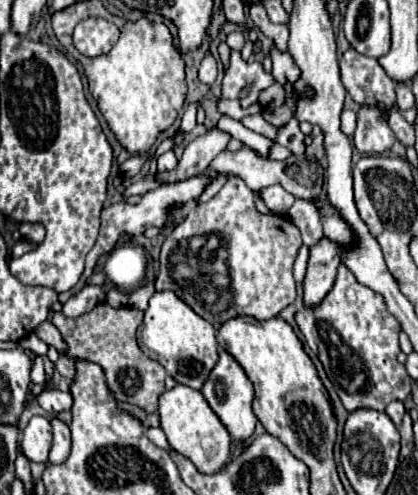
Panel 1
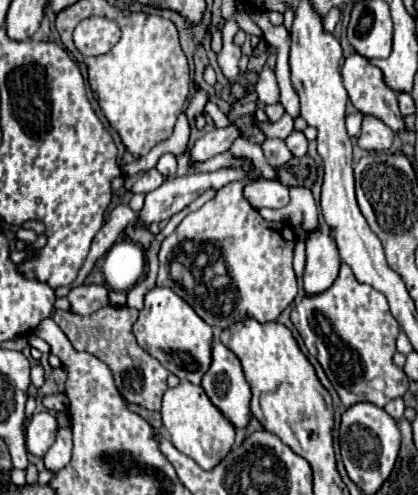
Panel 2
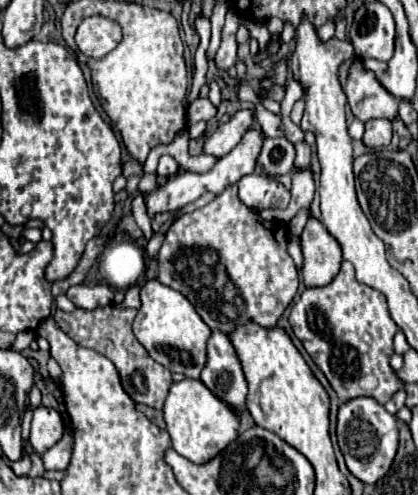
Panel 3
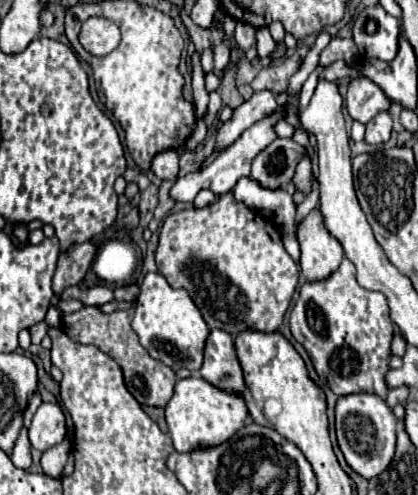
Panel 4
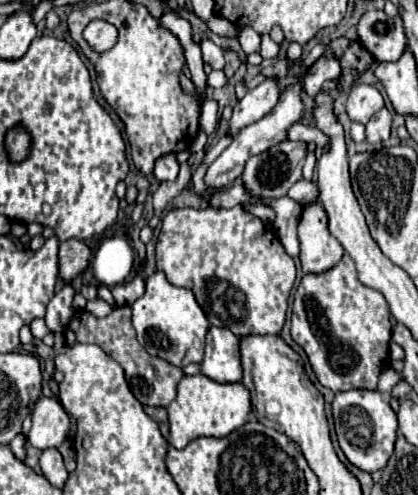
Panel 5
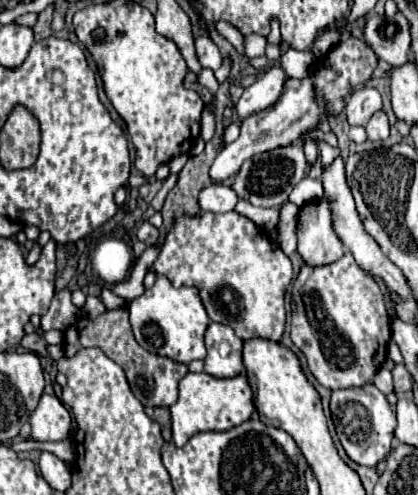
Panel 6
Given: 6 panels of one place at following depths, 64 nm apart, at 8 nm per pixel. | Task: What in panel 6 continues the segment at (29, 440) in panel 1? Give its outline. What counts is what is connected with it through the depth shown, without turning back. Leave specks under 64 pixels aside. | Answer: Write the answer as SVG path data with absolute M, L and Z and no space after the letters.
M42 394L30 424L34 440L64 440L70 432L70 412L54 394Z

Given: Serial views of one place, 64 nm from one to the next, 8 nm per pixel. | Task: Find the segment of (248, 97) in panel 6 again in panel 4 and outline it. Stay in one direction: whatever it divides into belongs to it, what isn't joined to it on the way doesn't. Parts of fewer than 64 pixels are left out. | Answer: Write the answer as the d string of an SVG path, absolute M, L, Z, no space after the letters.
M272 90L254 92L244 104L240 104L234 110L232 118L228 122L224 122L222 128L218 128L216 148L220 148L220 150L228 148L246 128L250 128L252 124L256 124L264 116L272 114L276 108L278 108L278 104L276 104L276 98L274 98Z

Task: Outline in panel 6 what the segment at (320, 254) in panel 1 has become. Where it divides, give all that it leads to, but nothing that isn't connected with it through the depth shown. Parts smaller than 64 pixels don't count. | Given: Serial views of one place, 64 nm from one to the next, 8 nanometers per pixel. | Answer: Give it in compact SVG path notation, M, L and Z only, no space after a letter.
M328 200L302 206L298 212L298 254L306 264L332 264L344 254L344 244L332 226Z

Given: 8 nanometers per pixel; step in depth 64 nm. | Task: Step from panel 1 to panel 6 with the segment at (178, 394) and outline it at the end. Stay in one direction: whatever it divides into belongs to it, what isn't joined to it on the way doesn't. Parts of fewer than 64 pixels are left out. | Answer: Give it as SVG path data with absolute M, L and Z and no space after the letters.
M188 372L180 380L180 398L170 408L172 412L172 438L176 446L184 446L194 434L206 430L228 430L246 422L254 412L254 394L246 374L234 378L214 378L206 372Z

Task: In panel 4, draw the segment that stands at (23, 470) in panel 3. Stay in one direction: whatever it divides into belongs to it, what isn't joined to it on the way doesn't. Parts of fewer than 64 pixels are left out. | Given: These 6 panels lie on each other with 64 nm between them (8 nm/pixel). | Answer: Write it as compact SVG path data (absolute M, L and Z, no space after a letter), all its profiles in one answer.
M26 430L20 432L14 448L12 448L12 462L18 466L18 468L24 468L28 470L30 464L32 464L32 458L30 458L30 440L28 440L28 434Z

